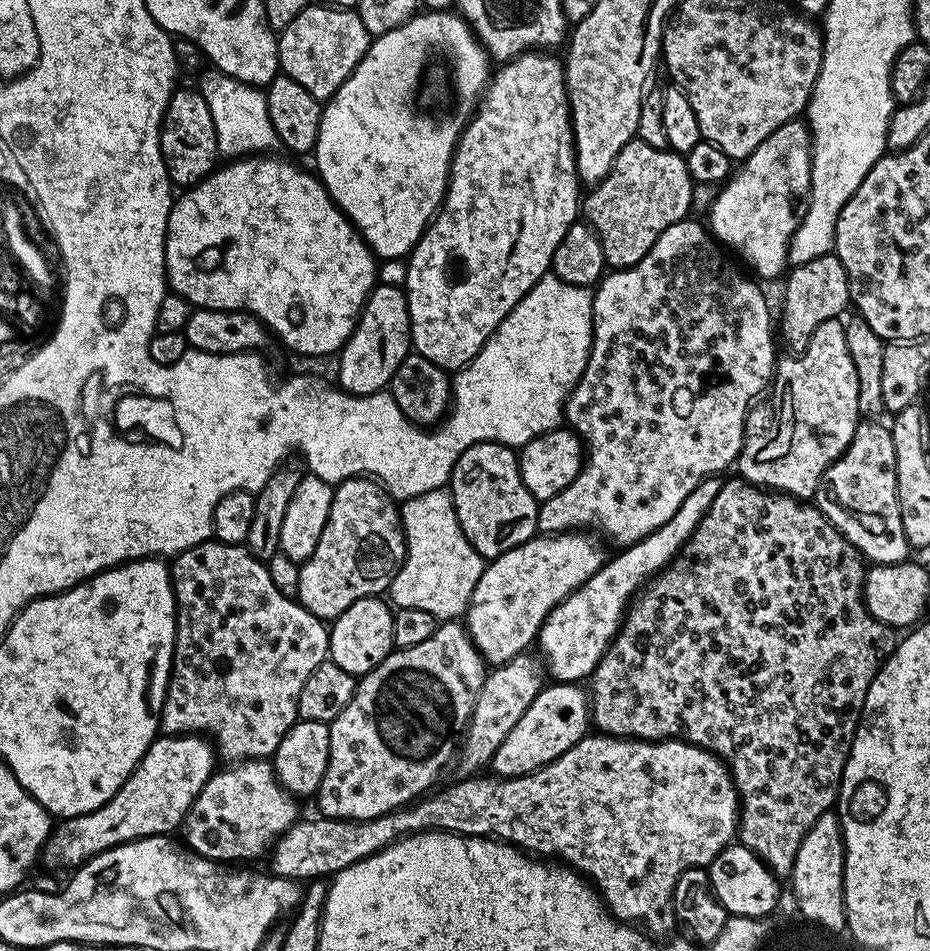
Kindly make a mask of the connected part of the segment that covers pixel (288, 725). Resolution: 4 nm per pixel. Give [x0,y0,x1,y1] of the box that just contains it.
[158,538,329,762]

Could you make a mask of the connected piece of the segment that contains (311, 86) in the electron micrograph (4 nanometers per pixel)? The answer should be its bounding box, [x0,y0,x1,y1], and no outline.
[278,2,370,102]

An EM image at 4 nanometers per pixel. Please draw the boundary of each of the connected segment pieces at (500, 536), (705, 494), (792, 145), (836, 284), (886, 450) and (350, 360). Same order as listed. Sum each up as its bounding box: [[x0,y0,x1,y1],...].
[[450,442,538,558],[538,475,722,682],[706,118,812,281],[778,254,849,354],[814,418,910,565],[338,286,410,396]]

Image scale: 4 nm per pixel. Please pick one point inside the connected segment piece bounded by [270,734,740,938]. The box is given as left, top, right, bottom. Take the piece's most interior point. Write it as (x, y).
(631, 816)

